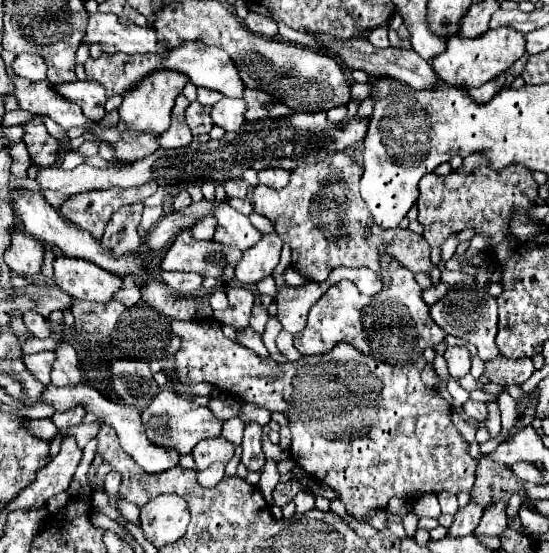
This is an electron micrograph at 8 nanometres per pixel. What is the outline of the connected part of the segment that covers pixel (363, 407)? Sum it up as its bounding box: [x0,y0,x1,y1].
[171,317,477,521]

